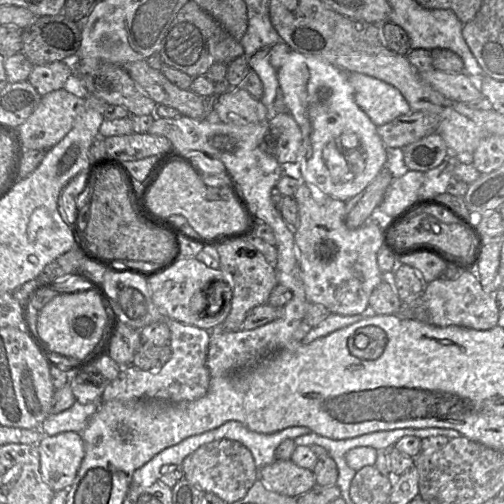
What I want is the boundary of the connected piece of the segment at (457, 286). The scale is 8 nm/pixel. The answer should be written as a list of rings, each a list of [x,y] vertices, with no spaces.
[[[463,271],[456,279],[437,278],[426,283],[422,296],[429,310],[429,322],[436,326],[489,330],[498,325],[500,310],[494,295],[483,290],[475,271]]]

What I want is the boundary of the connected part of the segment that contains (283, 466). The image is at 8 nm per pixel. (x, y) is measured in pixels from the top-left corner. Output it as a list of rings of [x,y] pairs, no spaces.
[[[276,460],[259,469],[259,479],[272,491],[297,498],[310,491],[316,480],[313,472],[291,460]]]

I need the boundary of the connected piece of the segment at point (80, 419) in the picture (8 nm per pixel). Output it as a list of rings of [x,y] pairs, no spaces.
[[[75,401],[67,410],[49,415],[42,423],[42,434],[44,436],[54,436],[67,431],[80,434],[88,426],[98,407],[99,402],[81,404]]]

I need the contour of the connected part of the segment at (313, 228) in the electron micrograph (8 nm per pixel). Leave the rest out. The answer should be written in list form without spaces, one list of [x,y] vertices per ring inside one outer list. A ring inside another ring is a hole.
[[[303,181],[294,198],[299,212],[299,226],[294,233],[296,260],[300,265],[308,302],[321,304],[333,314],[366,315],[369,312],[371,293],[385,279],[377,264],[377,254],[385,244],[385,219],[372,219],[356,229],[350,229],[346,225],[345,202],[330,197]]]

